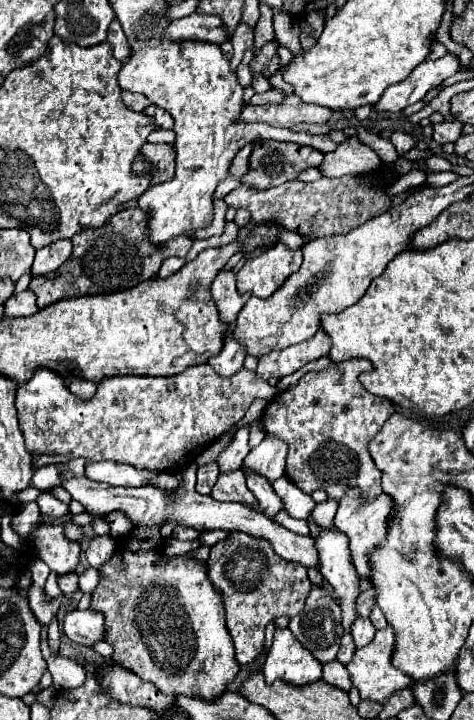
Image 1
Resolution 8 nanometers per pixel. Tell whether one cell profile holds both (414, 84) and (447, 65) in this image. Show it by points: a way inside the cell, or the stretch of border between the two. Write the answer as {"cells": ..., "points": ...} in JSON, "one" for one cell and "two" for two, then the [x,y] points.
{"cells":"one","points":[[429,73]]}

